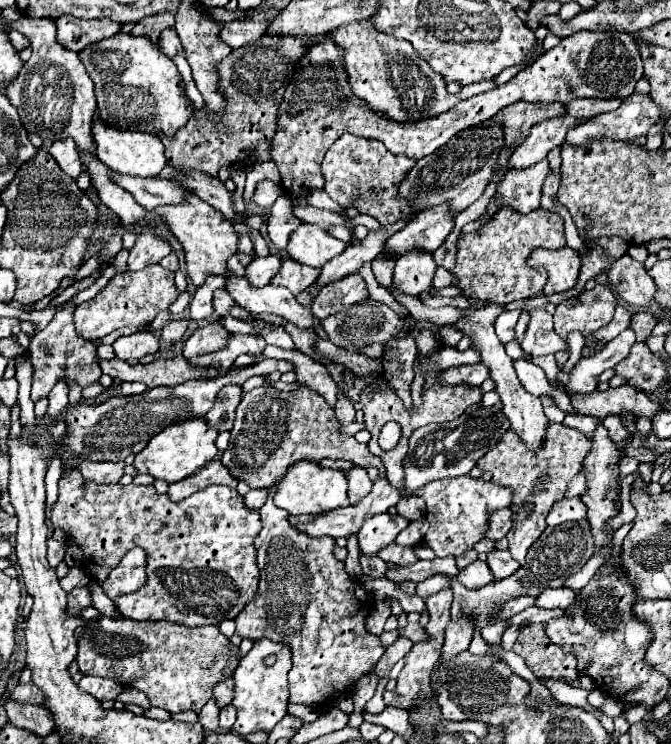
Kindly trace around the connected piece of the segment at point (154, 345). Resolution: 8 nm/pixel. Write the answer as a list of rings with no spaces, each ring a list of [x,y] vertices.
[[[136,332],[132,336],[118,338],[112,346],[120,360],[138,360],[142,356],[156,354],[160,350],[160,340],[152,332]]]

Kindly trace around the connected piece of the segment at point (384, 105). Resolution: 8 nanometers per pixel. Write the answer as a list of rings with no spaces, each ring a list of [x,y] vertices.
[[[370,20],[342,24],[326,36],[344,50],[340,62],[356,96],[366,100],[374,110],[384,112],[384,116],[390,116],[390,120],[432,118],[450,110],[454,104],[458,104],[458,100],[465,100],[497,86],[490,79],[464,86],[458,94],[448,94],[442,76],[436,76],[436,72],[424,60],[420,60],[420,56],[416,56],[414,48],[410,48],[406,40],[398,40],[390,34],[380,32]]]

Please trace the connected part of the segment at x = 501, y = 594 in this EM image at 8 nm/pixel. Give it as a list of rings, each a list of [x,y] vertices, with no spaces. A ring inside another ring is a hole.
[[[588,520],[566,522],[558,528],[548,526],[540,534],[540,538],[534,542],[534,546],[530,548],[530,552],[526,556],[526,566],[518,568],[512,576],[502,578],[502,580],[494,580],[480,590],[468,590],[454,576],[450,576],[448,582],[454,592],[450,616],[452,616],[452,620],[456,620],[458,616],[462,616],[462,612],[494,612],[494,606],[502,604],[502,600],[510,600],[510,598],[518,598],[518,596],[534,596],[536,598],[546,588],[560,588],[562,580],[566,580],[566,576],[582,570],[582,566],[590,560],[592,552],[594,552],[594,538],[592,538]]]

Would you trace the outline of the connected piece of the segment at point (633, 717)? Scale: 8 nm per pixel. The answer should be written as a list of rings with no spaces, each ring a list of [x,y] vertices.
[[[638,705],[622,712],[626,720],[630,725],[641,721],[642,718],[647,714],[645,706]]]

